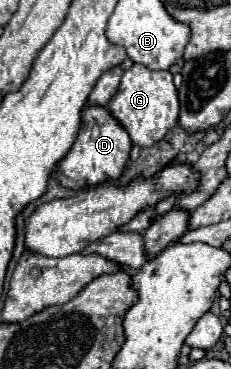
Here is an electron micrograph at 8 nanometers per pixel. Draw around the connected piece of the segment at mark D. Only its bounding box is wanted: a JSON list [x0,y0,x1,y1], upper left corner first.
[57,106,131,190]

